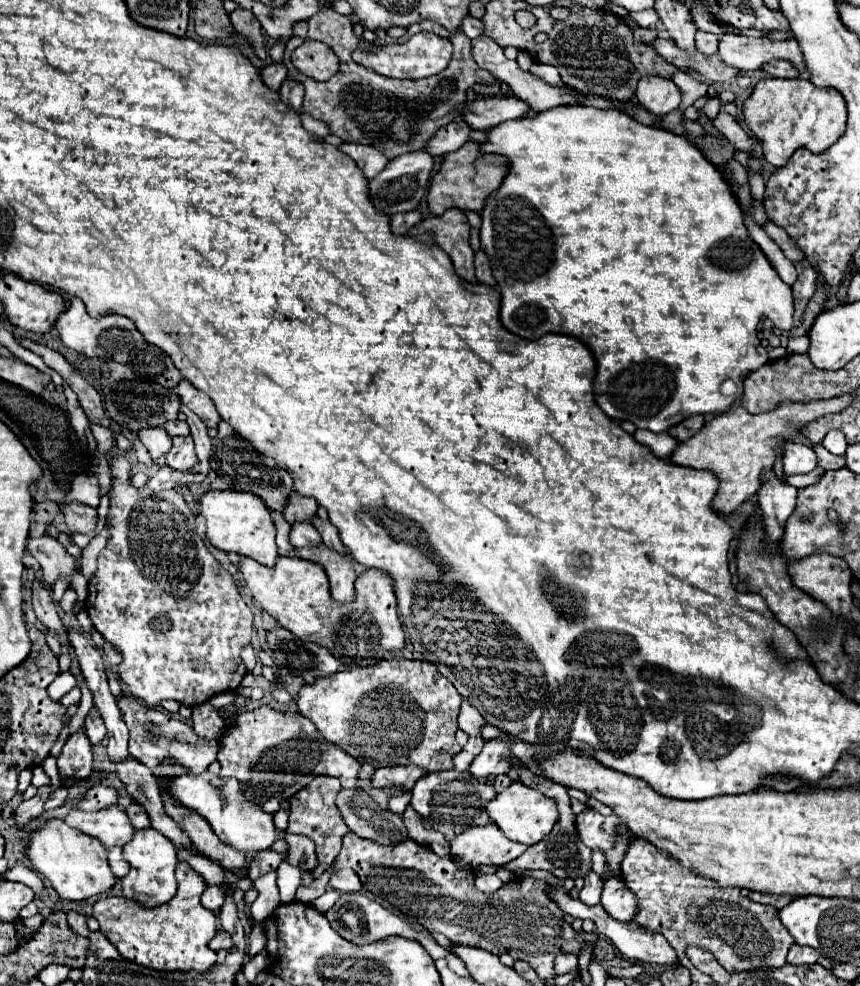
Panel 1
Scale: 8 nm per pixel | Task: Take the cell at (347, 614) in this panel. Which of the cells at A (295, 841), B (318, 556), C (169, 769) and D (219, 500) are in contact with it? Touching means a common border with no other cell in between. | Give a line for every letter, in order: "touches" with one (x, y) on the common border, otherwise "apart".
A: apart
B: touches (328, 581)
C: apart
D: touches (260, 562)

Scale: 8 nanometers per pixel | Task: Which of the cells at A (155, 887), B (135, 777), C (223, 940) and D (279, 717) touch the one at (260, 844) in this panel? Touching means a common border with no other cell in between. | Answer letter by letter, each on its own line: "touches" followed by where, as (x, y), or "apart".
A: apart
B: touches (159, 784)
C: apart
D: touches (247, 793)

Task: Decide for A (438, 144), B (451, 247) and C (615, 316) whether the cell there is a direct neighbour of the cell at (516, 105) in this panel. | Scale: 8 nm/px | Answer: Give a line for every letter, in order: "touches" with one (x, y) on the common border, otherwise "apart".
A: touches (469, 124)
B: apart
C: touches (505, 121)

